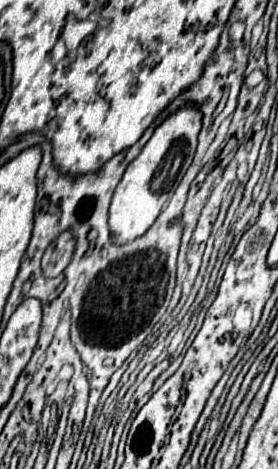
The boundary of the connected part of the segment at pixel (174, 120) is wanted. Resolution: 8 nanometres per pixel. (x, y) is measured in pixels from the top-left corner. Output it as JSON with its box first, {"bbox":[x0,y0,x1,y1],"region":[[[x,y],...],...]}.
{"bbox":[110,106,202,244],"region":[[[188,106],[170,116],[162,126],[156,128],[150,142],[144,146],[140,156],[126,168],[120,180],[112,204],[110,204],[110,236],[114,244],[128,244],[142,236],[158,218],[164,204],[172,198],[174,188],[180,184],[188,166],[192,164],[202,116],[198,108]]]}

